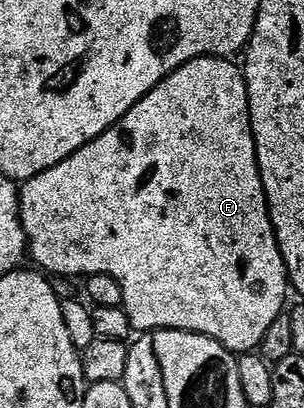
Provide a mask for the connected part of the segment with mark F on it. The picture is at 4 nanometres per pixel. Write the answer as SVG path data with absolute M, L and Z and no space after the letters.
M201 56L168 74L168 78L144 94L144 98L140 98L140 102L136 102L136 106L132 106L132 110L128 110L120 122L100 134L100 138L76 150L76 154L52 166L52 170L44 170L44 174L36 174L36 178L25 181L20 188L20 214L29 259L34 259L39 264L35 265L51 277L85 278L108 274L116 278L116 282L120 282L120 290L124 290L122 307L126 309L135 333L158 332L161 328L171 328L173 332L195 332L220 342L220 346L232 353L250 354L261 349L262 339L268 333L269 326L287 307L288 277L258 169L246 77L243 69L239 65L237 68L234 63L233 59L221 56Z

